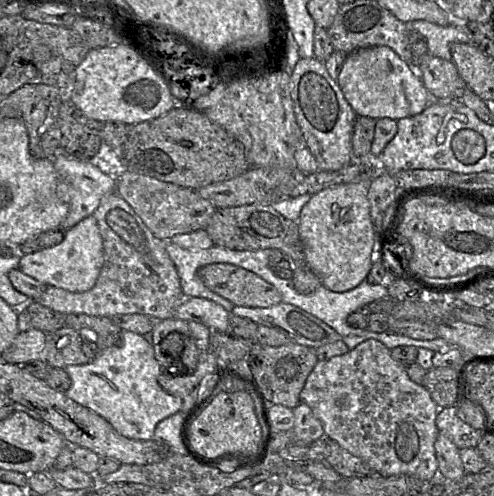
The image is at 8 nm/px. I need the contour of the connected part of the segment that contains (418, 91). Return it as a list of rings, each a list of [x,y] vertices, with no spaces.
[[[387,46],[362,47],[347,54],[336,81],[357,116],[370,117],[375,120],[390,118],[398,121],[421,113],[431,103],[431,95],[413,65],[402,60]]]

